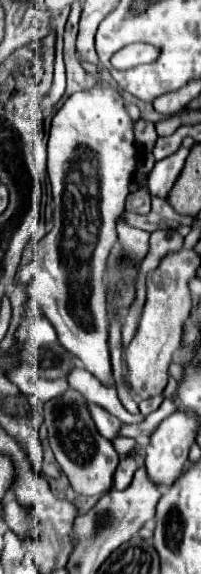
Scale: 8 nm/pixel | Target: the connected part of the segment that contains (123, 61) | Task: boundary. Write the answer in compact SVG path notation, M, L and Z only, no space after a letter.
M137 43L137 45L129 45L129 47L123 47L121 51L117 51L113 55L111 63L117 69L129 69L129 67L135 67L141 63L151 63L153 59L157 59L157 55L159 55L157 47L147 45L147 43Z

